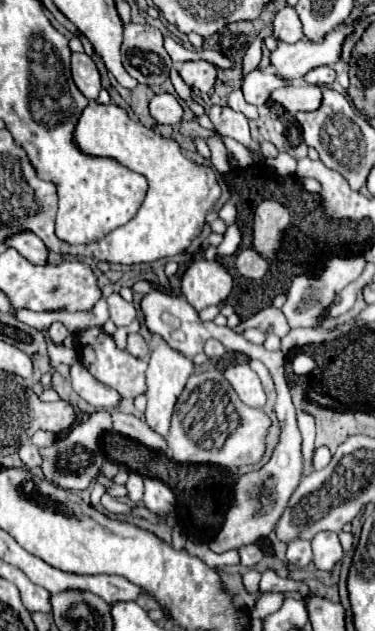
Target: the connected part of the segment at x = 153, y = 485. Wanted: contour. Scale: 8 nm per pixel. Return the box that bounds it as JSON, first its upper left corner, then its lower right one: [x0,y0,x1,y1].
[143,479,175,513]

